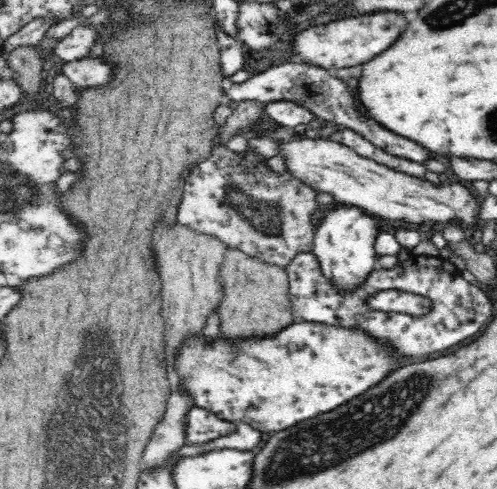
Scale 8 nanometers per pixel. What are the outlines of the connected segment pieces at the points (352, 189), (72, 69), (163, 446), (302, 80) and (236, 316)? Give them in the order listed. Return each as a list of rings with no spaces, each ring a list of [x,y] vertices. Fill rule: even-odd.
[[[267,117],[259,122],[251,123],[250,126],[244,127],[246,132],[255,134],[257,138],[270,138],[278,145],[278,155],[284,160],[285,172],[289,172],[291,176],[303,182],[316,192],[326,192],[330,194],[333,200],[344,205],[356,205],[366,209],[370,214],[377,215],[389,220],[403,220],[414,224],[428,224],[429,222],[449,222],[455,220],[460,223],[462,227],[470,226],[476,223],[478,219],[478,212],[480,212],[481,200],[472,197],[466,187],[459,185],[458,182],[453,185],[434,187],[432,183],[426,179],[414,178],[403,172],[392,170],[387,166],[382,166],[368,158],[363,158],[354,150],[328,141],[320,137],[318,140],[311,140],[308,137],[301,137],[300,130],[290,130],[286,127],[274,126]]]
[[[101,57],[65,62],[62,73],[72,80],[75,89],[104,86],[104,83],[110,80],[109,63],[102,62]]]
[[[175,370],[169,371],[168,378],[173,384],[172,389],[165,402],[163,417],[158,426],[155,426],[154,434],[143,451],[142,469],[163,465],[175,450],[188,443],[188,414],[192,408],[197,407],[196,401],[192,393],[177,383],[179,380]]]
[[[292,61],[284,62],[280,66],[268,67],[268,69],[253,75],[247,82],[228,84],[226,95],[228,100],[234,101],[296,102],[296,105],[310,111],[317,123],[335,125],[337,129],[357,132],[366,141],[386,150],[389,154],[422,164],[423,161],[430,159],[430,154],[424,148],[410,142],[408,138],[394,134],[386,126],[378,124],[374,118],[363,114],[358,101],[344,82],[334,78],[331,72],[318,66]]]
[[[227,250],[224,262],[218,275],[222,286],[223,298],[217,309],[220,314],[220,336],[222,340],[248,340],[256,336],[266,340],[268,336],[276,336],[286,326],[297,320],[291,309],[288,298],[289,282],[287,271],[250,258],[239,250]]]

